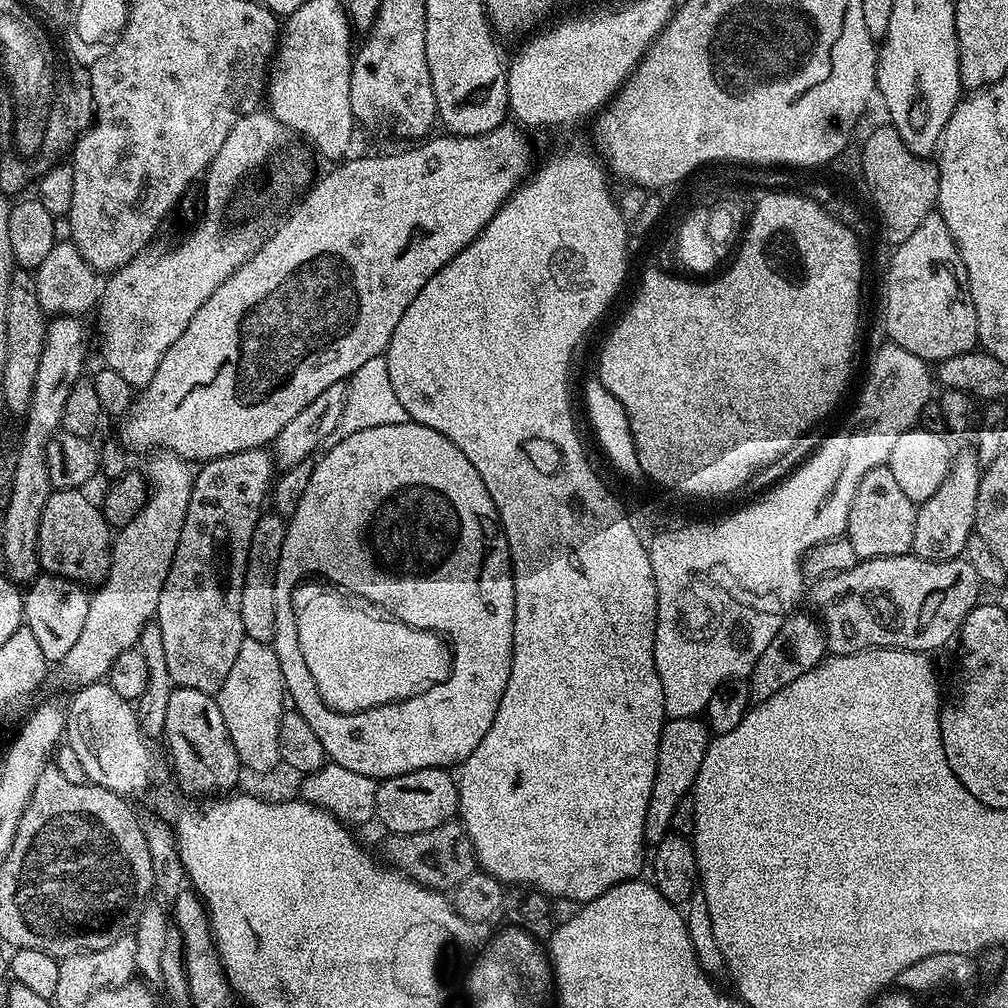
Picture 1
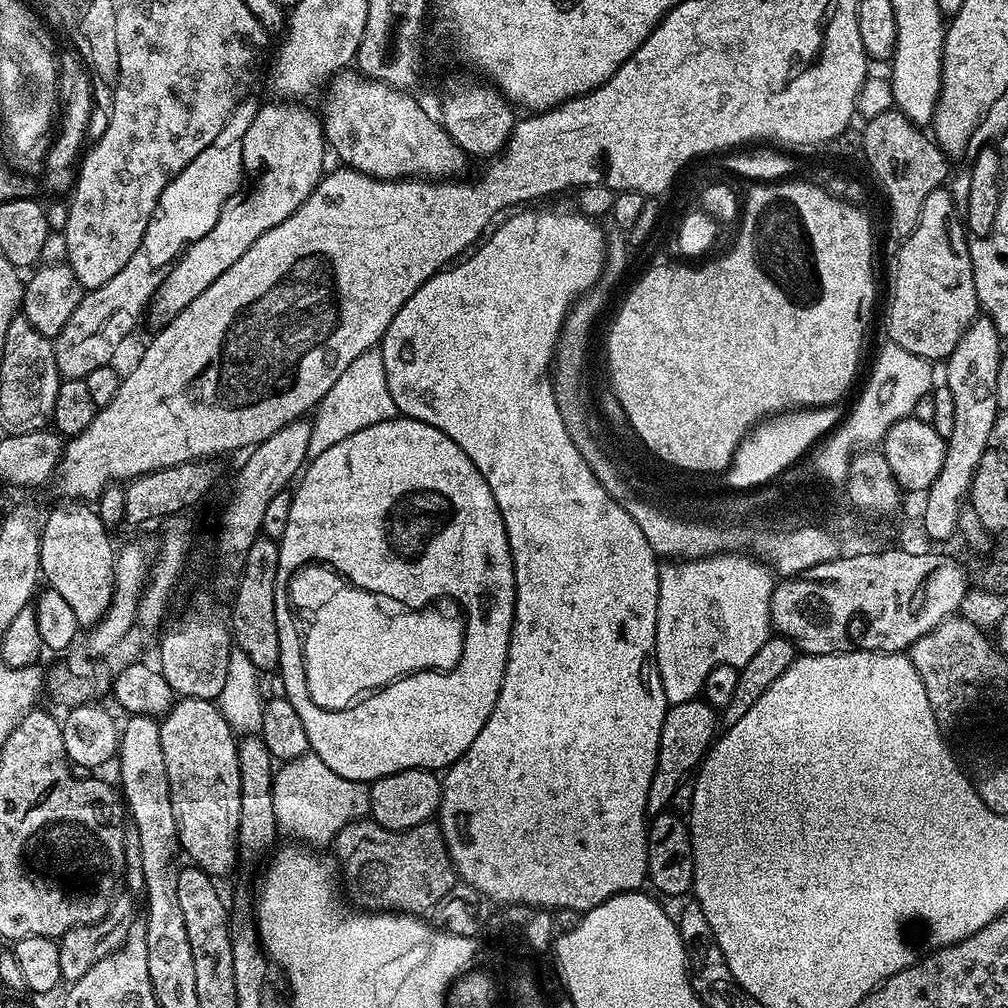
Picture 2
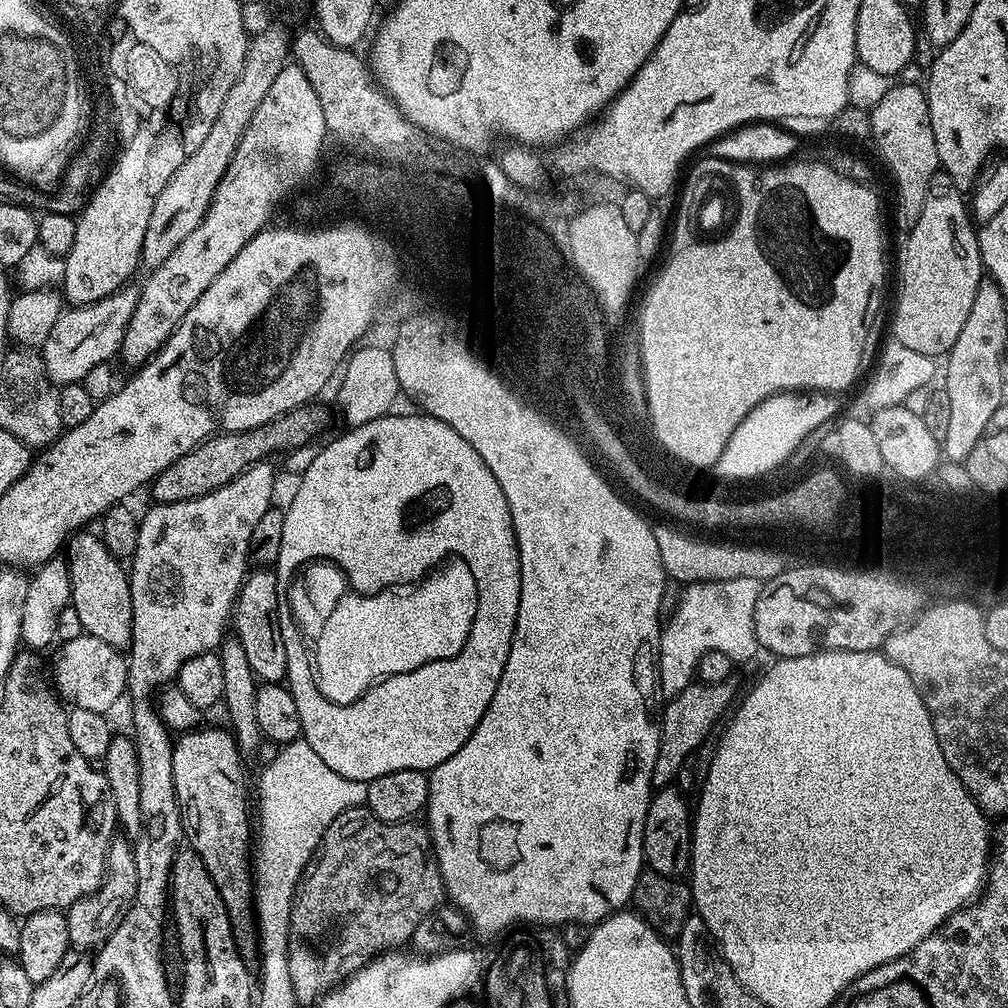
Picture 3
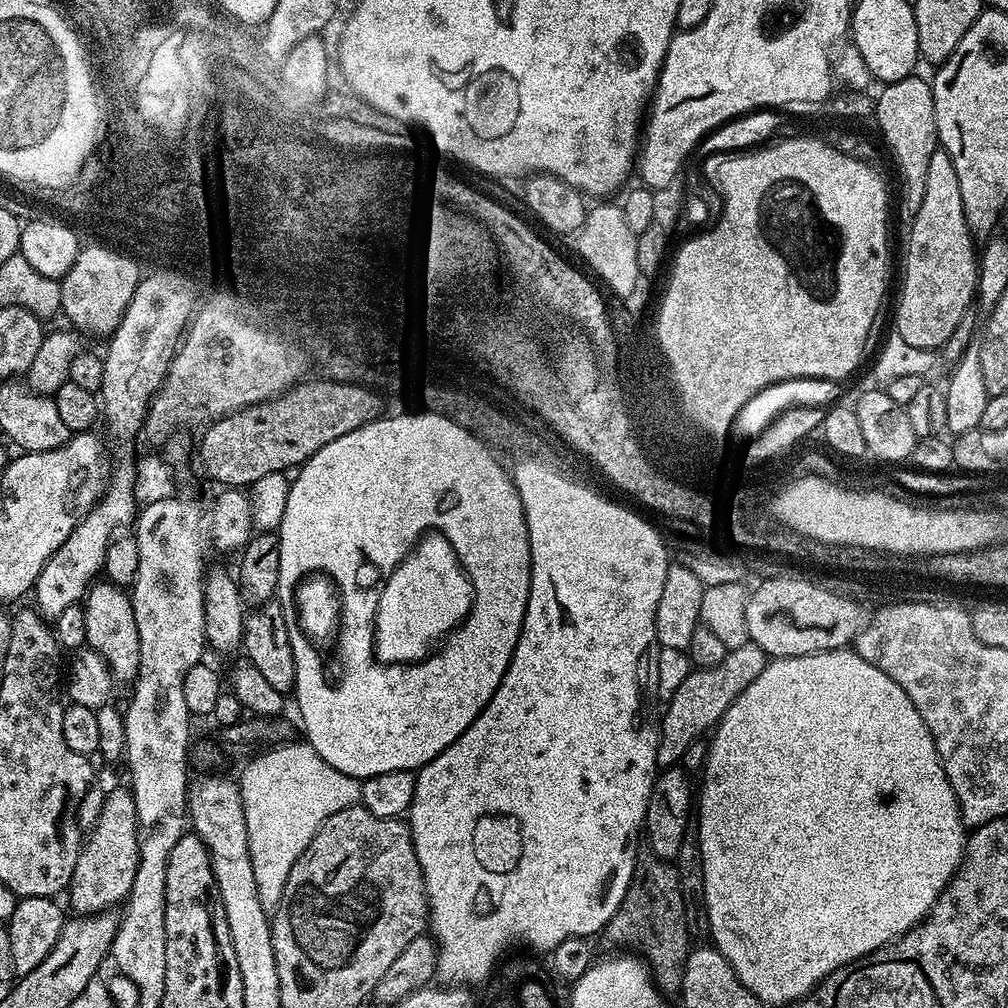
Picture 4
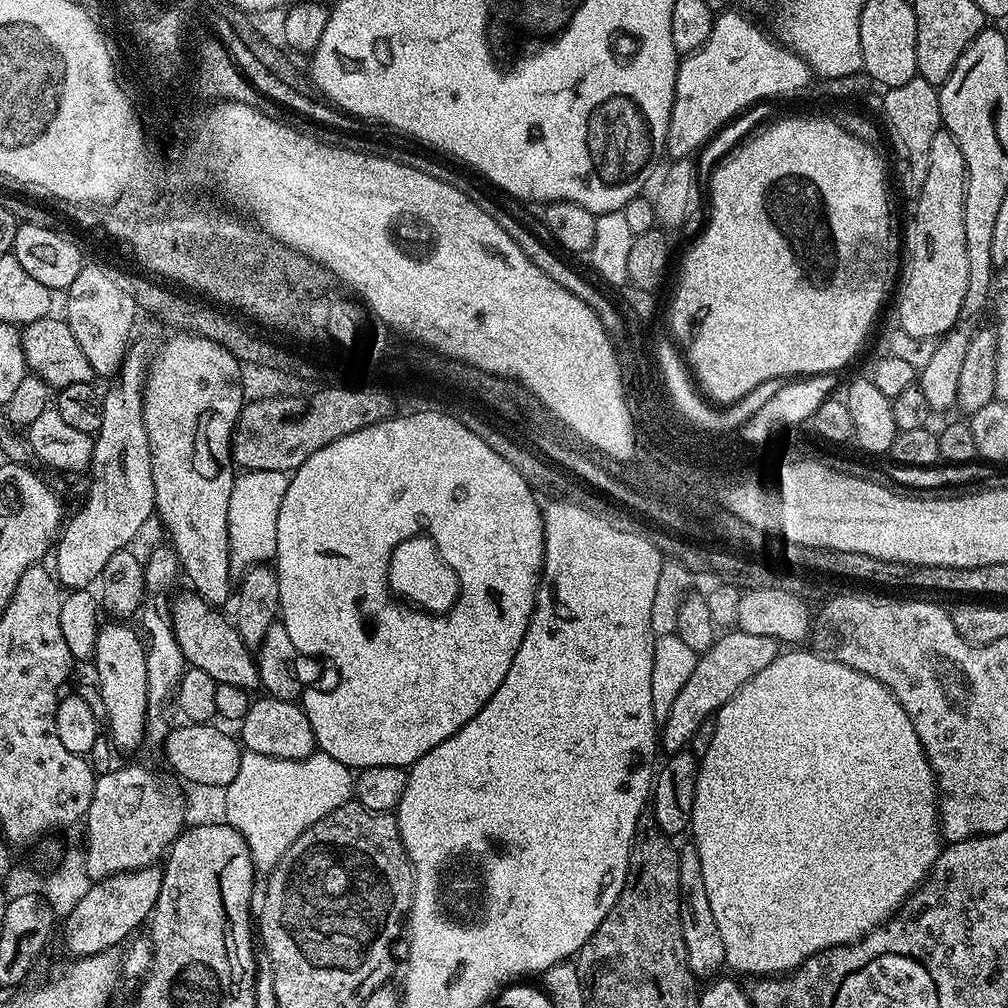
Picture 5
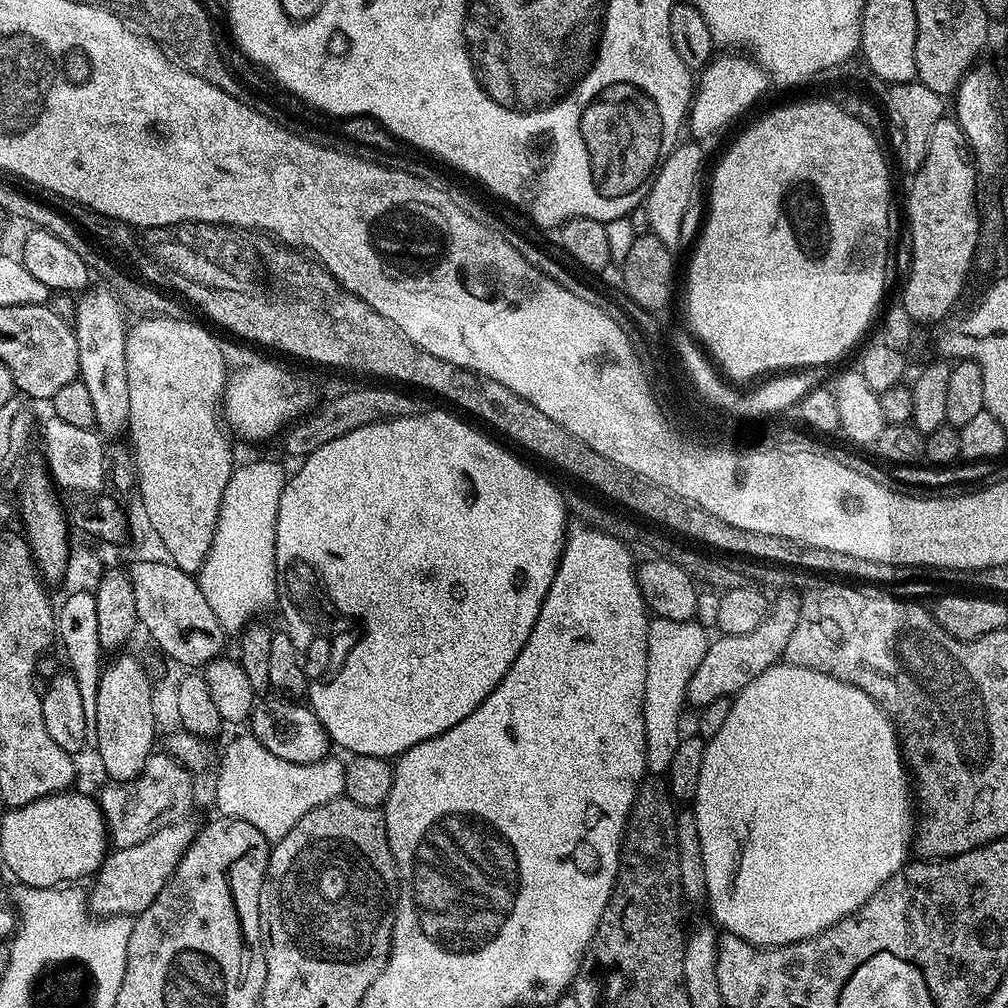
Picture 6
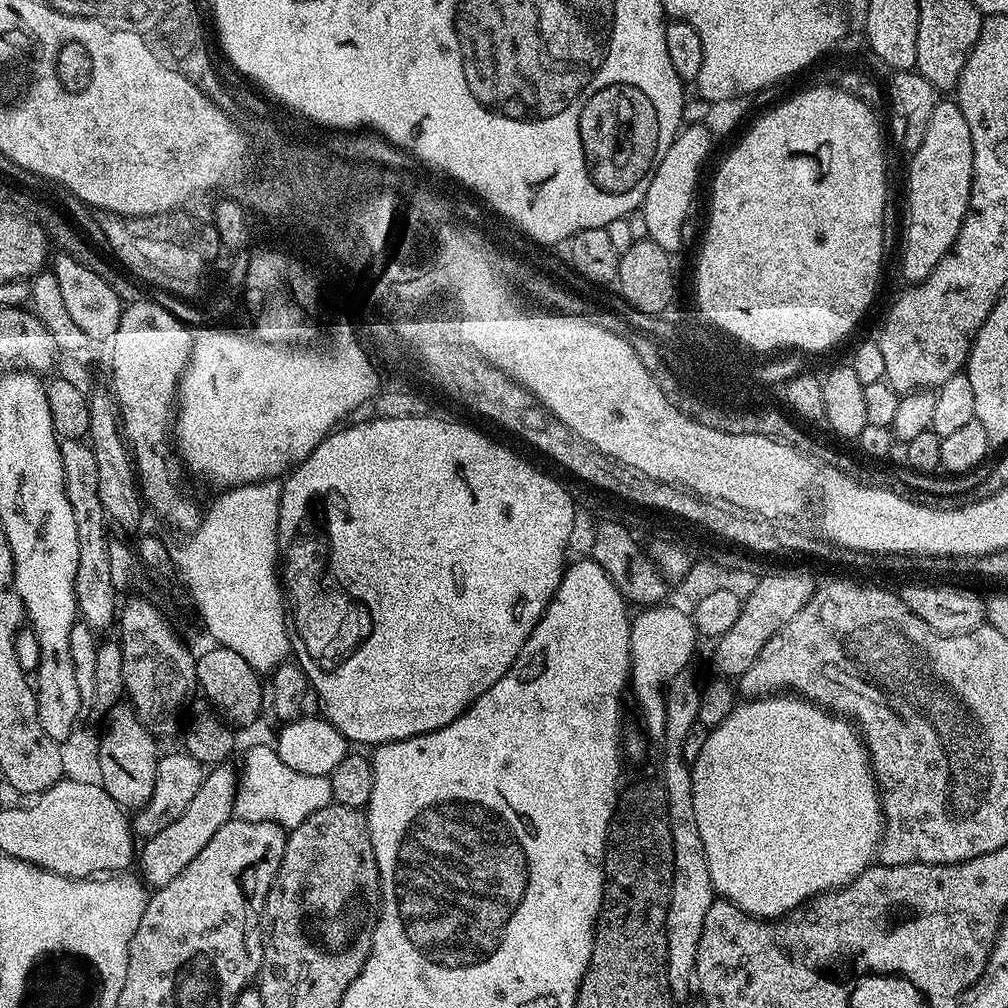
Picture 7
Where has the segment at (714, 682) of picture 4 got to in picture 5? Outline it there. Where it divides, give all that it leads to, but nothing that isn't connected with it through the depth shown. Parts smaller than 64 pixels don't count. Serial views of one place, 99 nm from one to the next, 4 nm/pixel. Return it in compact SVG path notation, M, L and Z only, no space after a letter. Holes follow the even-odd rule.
M735 634L736 636L724 636L721 635L716 639L715 642L710 646L710 650L706 650L705 652L699 653L698 659L696 661L696 665L694 666L693 673L690 674L690 678L686 681L686 686L682 688L682 690L678 691L678 698L674 698L674 706L670 706L670 710L668 711L668 717L662 722L662 727L658 732L658 744L661 749L664 748L668 754L673 754L678 751L681 751L685 746L688 746L692 739L696 736L696 731L699 730L700 727L703 726L704 723L709 723L710 717L716 713L716 711L722 707L726 702L730 702L730 698L734 698L734 694L739 690L740 687L743 686L746 682L750 682L750 678L754 678L754 674L760 673L762 670L766 670L766 666L770 666L770 662L774 662L774 658L780 655L782 648L777 640L774 638L766 638L765 636L746 636L743 634Z

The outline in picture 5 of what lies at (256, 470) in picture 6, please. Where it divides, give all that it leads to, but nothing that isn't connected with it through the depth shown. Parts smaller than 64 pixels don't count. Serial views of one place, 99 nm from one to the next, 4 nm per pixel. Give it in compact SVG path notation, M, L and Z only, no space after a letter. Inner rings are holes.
M244 470L237 475L230 494L228 515L228 549L232 555L231 561L237 569L263 565L275 557L278 542L278 506L282 506L282 498L286 498L289 479L289 473L278 470Z

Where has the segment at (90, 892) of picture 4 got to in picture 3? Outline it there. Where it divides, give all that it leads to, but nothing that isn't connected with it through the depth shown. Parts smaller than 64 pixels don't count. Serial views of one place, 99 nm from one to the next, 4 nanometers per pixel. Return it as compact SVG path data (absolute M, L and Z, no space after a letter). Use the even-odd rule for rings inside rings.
M124 838L113 839L112 845L108 848L104 880L100 883L100 889L88 896L83 896L66 909L69 945L76 950L89 950L88 948L96 950L101 944L105 944L110 934L114 934L114 930L120 925L120 920L126 914L126 910L130 910L137 886L138 869L134 866L132 844Z

